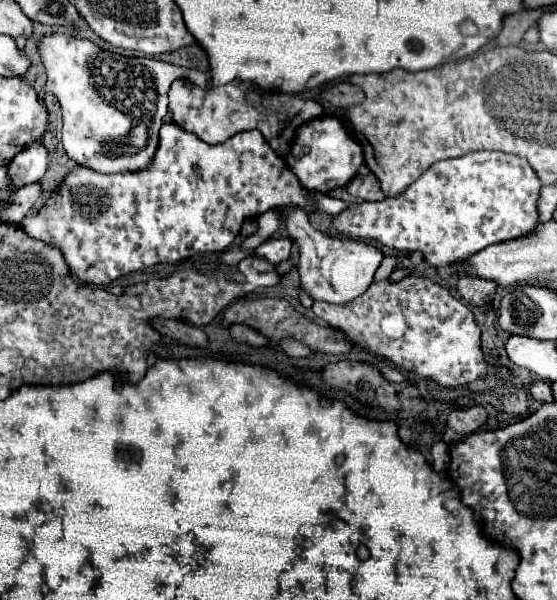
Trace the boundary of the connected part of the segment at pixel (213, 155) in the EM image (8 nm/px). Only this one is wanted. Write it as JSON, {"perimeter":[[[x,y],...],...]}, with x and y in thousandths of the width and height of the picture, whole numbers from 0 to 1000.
{"perimeter":[[[294,205],[287,215],[287,242],[266,285],[226,292],[183,292],[158,278],[136,278],[90,328],[65,362],[47,362],[39,382],[68,402],[111,418],[126,455],[158,475],[194,475],[205,465],[273,445],[284,438],[316,438],[366,418],[402,418],[427,392],[438,365],[463,362],[503,342],[531,342],[560,352],[535,295],[513,278],[513,268],[481,242],[467,218],[434,218],[417,235],[373,242],[348,222]]]}

